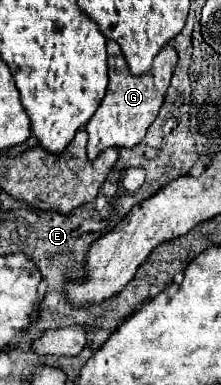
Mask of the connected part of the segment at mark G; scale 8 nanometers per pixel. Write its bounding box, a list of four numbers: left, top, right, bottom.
[87,41,177,161]

